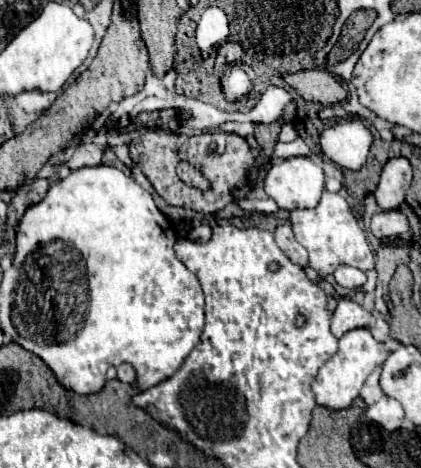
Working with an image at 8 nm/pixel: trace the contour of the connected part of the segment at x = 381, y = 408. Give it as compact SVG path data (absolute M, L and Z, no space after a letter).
M382 396L376 404L368 406L366 414L364 414L368 420L380 424L384 430L398 430L404 422L404 410L402 410L402 404L394 398L388 398L388 396Z

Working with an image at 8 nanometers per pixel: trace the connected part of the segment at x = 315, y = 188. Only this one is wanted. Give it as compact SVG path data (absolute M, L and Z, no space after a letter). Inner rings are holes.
M306 156L272 162L264 190L284 210L316 208L324 192L324 170Z

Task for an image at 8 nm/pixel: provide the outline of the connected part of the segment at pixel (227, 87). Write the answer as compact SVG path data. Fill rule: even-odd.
M234 64L230 66L220 84L222 84L222 92L224 92L224 98L228 102L236 102L236 100L242 100L244 96L250 94L252 90L252 80L254 80L254 72L248 64Z

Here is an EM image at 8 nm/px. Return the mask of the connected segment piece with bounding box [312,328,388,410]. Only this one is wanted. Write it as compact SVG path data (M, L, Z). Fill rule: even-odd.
M364 328L350 330L348 334L344 334L340 338L338 352L330 360L326 360L326 364L316 374L316 380L312 382L316 402L330 410L348 408L360 396L360 388L366 382L366 378L370 376L370 372L376 366L382 366L386 362L386 358L388 358L388 352L384 350L382 342L376 342L368 330L364 330Z

